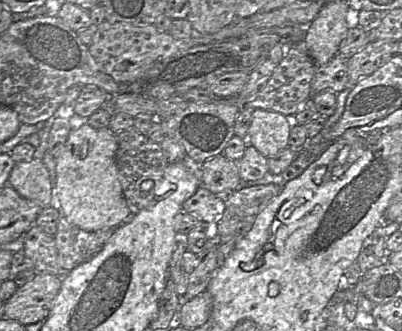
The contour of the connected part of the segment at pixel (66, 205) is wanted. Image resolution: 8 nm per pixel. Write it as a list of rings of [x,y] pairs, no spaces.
[[[87,122],[70,131],[55,158],[57,196],[65,218],[85,231],[117,228],[130,218],[116,164],[117,133],[109,127],[95,129]]]

